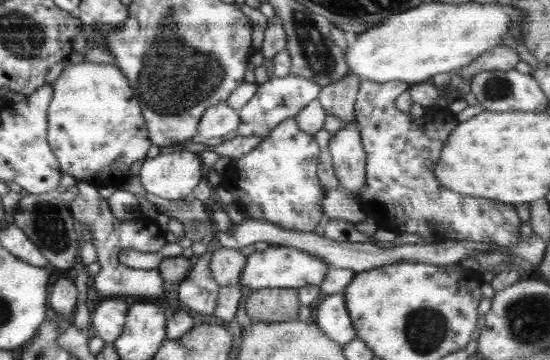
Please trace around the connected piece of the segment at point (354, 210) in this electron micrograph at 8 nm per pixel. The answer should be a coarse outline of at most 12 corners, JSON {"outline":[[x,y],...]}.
{"outline":[[341,190],[327,191],[321,202],[323,222],[357,223],[367,214]]}

